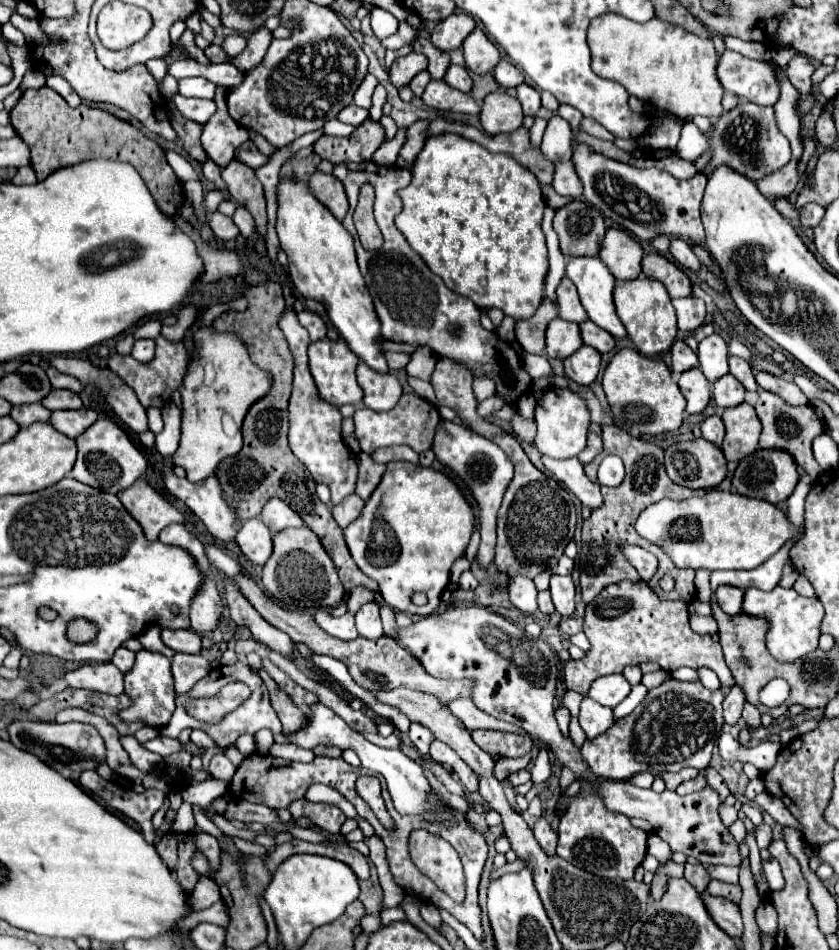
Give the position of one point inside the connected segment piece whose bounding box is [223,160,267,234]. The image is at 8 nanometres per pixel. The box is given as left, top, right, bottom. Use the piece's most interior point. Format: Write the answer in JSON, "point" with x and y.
{"point":[242,183]}

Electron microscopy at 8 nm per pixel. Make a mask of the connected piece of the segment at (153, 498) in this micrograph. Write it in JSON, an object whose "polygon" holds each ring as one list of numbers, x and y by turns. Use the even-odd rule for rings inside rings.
{"polygon":[[143,478,117,496,131,516,143,526,147,540,157,540,159,532,171,522,183,522,183,514]]}

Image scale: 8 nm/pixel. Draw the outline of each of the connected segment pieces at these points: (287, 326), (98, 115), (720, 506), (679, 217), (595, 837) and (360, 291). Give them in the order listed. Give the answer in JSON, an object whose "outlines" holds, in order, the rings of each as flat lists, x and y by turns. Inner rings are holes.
{"outlines":[[[285,306,279,328,285,334,289,348,295,356,295,378,293,378,293,392,289,400,289,448,291,452,305,464,305,468,311,472,313,480,317,484,325,484,331,490,331,504,339,504,345,496,355,492,357,484,357,456,345,446,343,434,341,434,341,412,333,404,327,404,313,382,313,376,309,372,307,364,307,346,309,346,309,334,299,324,297,314,291,306]],[[43,86,39,90,25,90,15,108,11,110,11,124,23,142,31,148,31,166,37,172,37,180,45,180,51,172,67,168,93,158,117,158,129,162,145,180,155,204,165,216,177,216,183,208,185,192,181,180,165,160,163,148,141,130,123,122,109,112,91,106,71,108,55,90]],[[709,490,702,497,680,501,664,498,649,506,637,519,637,532,649,542,661,546,679,568,753,570,791,540,797,534,797,526,787,518,787,514,765,500,747,498,735,492],[677,518,695,518,699,522,699,538,673,540,669,530]],[[575,144,571,160,585,188,583,198,599,208,603,216,633,232,637,238,651,240,657,234,667,234,671,238,681,236,693,244,701,244,705,240,699,216,699,206,707,184,705,174,699,172,691,180,675,180,671,174,659,172,657,168,639,170,623,162,605,158,587,148,587,144]],[[581,792,579,796,575,796,559,818,557,834,557,854,563,860,595,876,611,880,633,878,635,868,643,862,647,850,647,832,635,828,627,816,607,810,599,792]],[[287,178,277,186,277,234,281,248,289,260,289,278,301,298,319,300,327,308,327,316,339,330,351,352,355,352,367,366,385,374,389,372,383,356,379,336,381,324,373,306,373,298,357,266,353,236,331,212,309,192,309,188]]]}

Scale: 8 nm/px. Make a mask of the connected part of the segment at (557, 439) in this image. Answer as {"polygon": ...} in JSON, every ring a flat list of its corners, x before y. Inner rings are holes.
{"polygon":[[549,386,545,390,545,394,537,400,535,424,537,424,535,446,541,454,547,454,547,456,557,458,557,460,573,458,585,448,587,430,589,430,589,424,591,424,587,402,577,392,573,392,571,388]]}

